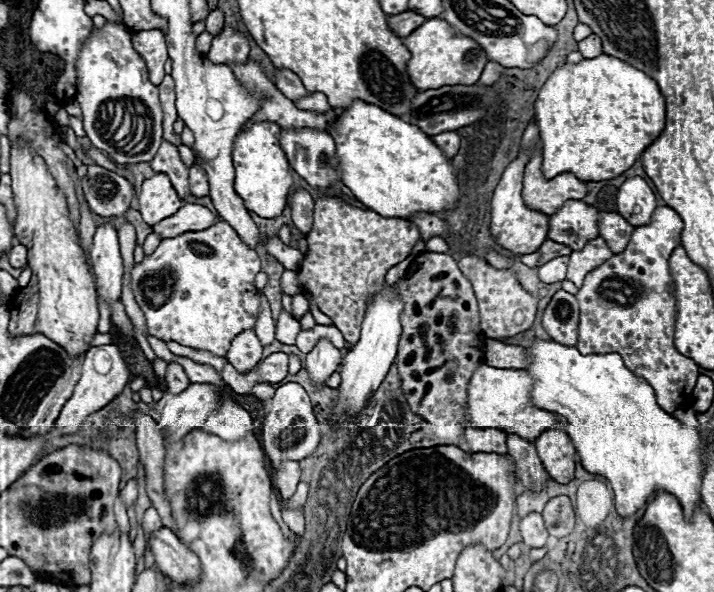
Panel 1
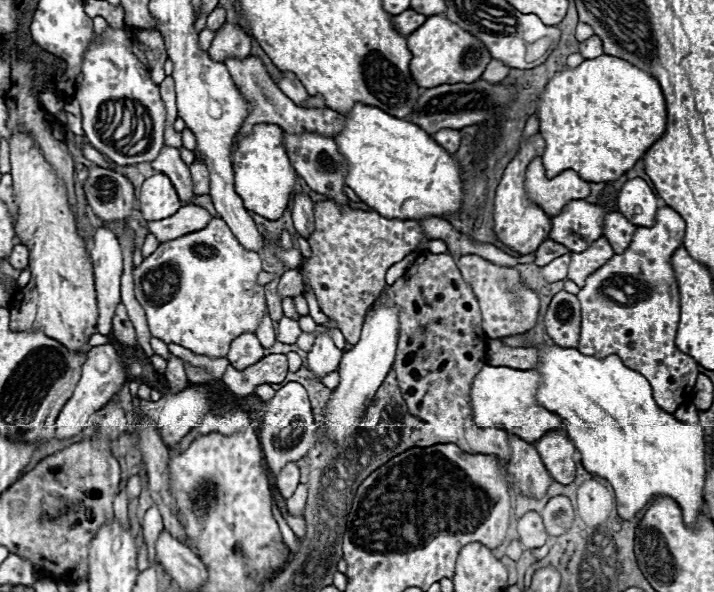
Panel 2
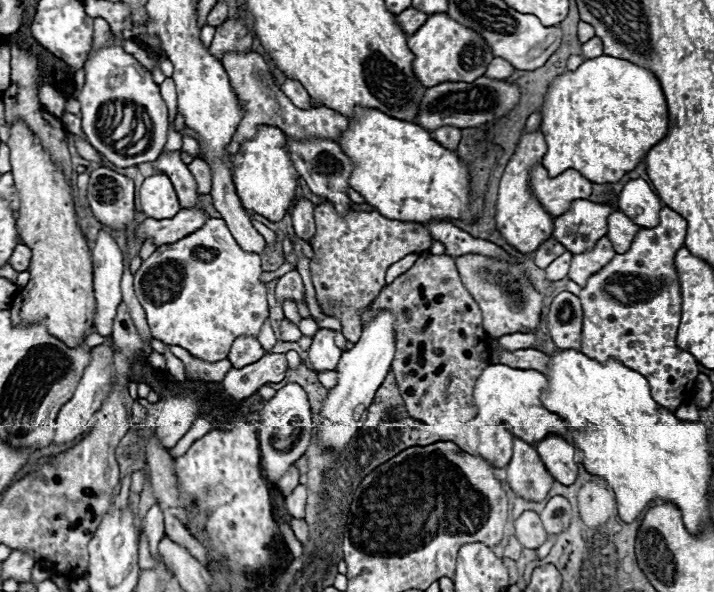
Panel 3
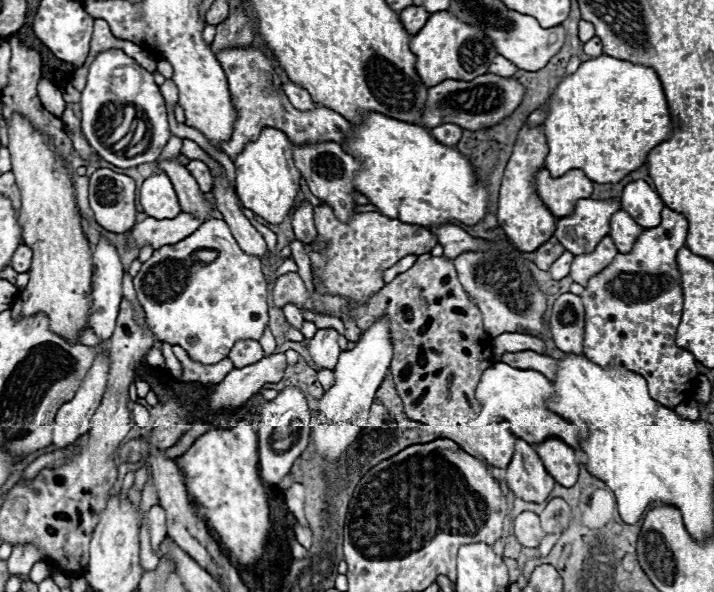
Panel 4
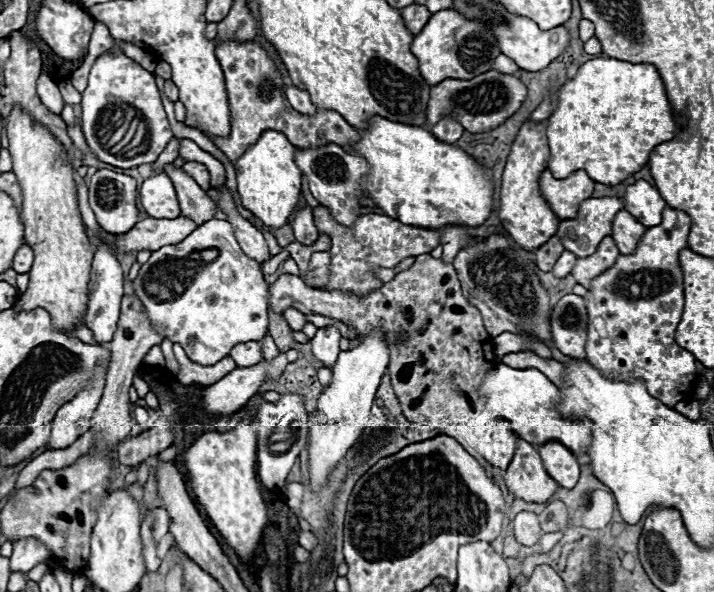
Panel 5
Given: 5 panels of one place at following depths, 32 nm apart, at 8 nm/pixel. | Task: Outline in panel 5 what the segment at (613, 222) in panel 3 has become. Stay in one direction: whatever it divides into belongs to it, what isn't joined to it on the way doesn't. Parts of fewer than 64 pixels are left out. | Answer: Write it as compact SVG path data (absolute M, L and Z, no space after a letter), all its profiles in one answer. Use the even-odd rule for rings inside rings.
M620 210L612 220L612 238L620 250L620 254L634 254L640 234L644 234L644 226L636 222L626 210Z

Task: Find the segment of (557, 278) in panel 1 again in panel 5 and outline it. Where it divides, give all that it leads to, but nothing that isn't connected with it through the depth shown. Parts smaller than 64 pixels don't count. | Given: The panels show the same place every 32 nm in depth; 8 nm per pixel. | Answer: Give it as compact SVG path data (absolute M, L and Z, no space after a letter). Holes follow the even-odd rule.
M564 250L564 252L562 252L562 256L558 258L558 262L554 264L552 274L554 274L556 278L564 278L564 276L568 276L568 274L570 274L570 270L572 270L572 262L574 262L574 260L576 260L576 256L574 256L572 252Z

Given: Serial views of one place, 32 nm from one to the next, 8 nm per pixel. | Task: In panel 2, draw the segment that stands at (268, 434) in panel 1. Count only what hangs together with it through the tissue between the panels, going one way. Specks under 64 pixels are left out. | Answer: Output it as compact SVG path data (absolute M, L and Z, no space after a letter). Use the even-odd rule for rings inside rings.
M288 382L276 390L276 396L266 406L264 422L260 424L260 444L268 462L270 476L276 476L286 462L296 462L304 458L310 448L316 446L318 428L314 428L314 416L310 408L310 400L302 384Z

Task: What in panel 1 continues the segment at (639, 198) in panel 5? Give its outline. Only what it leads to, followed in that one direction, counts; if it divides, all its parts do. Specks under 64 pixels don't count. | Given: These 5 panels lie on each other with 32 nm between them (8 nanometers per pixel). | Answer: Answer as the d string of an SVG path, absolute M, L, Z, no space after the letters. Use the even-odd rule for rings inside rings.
M634 176L634 178L626 178L626 182L618 188L616 206L618 206L618 214L624 216L632 226L642 226L644 222L648 222L658 202L648 182L640 176ZM636 208L638 212L634 214Z

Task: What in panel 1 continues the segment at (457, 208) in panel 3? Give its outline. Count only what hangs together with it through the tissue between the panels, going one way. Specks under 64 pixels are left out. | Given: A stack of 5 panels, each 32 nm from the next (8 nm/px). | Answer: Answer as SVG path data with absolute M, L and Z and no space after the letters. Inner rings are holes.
M354 100L350 108L338 110L338 118L330 130L336 142L336 156L340 160L340 176L342 182L352 190L352 194L368 208L378 212L380 216L396 216L410 218L416 212L442 212L456 206L458 186L452 162L446 160L442 150L432 142L428 134L424 134L418 126L412 126L398 116L382 110L376 104L368 104L364 100Z

